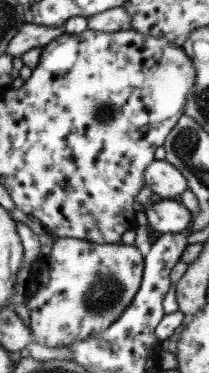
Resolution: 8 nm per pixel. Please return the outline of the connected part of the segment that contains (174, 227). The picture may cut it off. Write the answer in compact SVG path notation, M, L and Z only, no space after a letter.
M161 199L146 210L147 222L157 233L178 233L191 225L191 212L175 199Z

